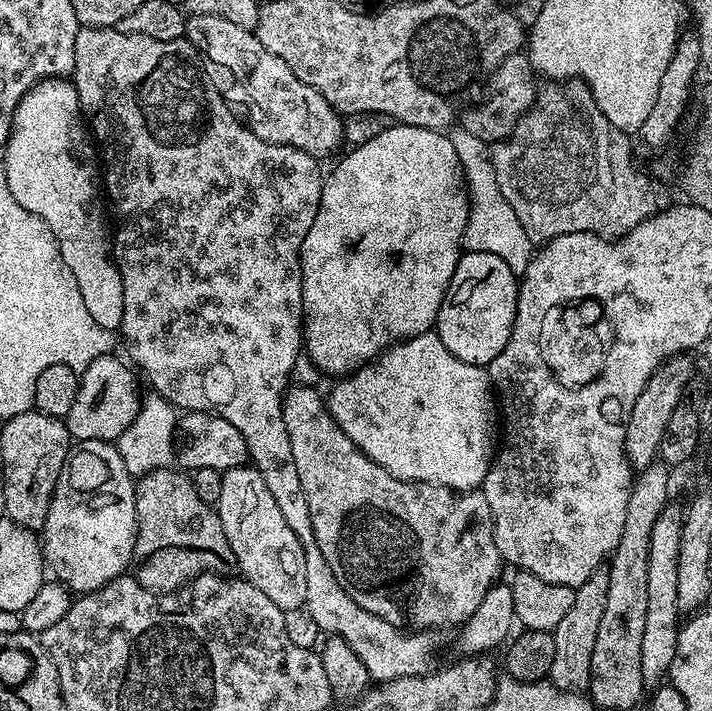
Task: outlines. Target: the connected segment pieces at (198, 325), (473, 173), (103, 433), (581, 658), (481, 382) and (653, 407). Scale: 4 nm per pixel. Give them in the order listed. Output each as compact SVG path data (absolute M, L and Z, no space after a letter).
M81 26L78 30L78 38L74 38L74 70L72 71L70 79L78 90L80 111L84 113L84 119L90 125L91 135L94 137L99 151L102 153L102 184L106 189L107 199L110 201L111 207L112 204L116 207L116 216L114 212L114 255L116 257L116 269L120 271L120 277L122 278L122 322L120 323L118 332L119 335L124 335L124 344L128 347L129 357L127 356L127 359L139 369L142 376L142 371L144 371L145 377L143 376L143 379L145 381L148 379L149 382L152 383L151 391L155 393L155 395L161 396L161 398L167 400L169 404L184 412L212 412L215 416L226 418L226 422L230 422L230 426L237 428L238 434L242 434L242 438L246 438L246 446L248 447L251 467L257 468L262 474L262 482L266 482L266 490L270 490L270 494L274 497L274 502L278 505L278 510L282 510L282 516L286 518L286 522L289 523L290 530L294 530L294 534L298 534L298 542L302 542L302 546L304 547L304 557L306 558L306 598L304 599L304 608L306 609L306 613L308 612L309 618L312 619L322 631L324 631L324 634L327 634L328 636L340 636L346 642L350 642L350 650L354 650L354 654L358 654L358 658L362 658L362 666L366 666L368 675L373 681L385 682L387 680L397 680L403 676L422 676L426 672L433 671L435 664L432 663L435 662L436 651L440 648L440 640L436 637L439 635L432 630L412 630L407 632L403 628L395 628L390 622L386 622L382 618L378 618L374 614L362 610L362 606L358 606L358 602L354 602L354 598L350 598L350 594L346 594L346 590L342 590L338 578L334 578L334 570L330 570L330 562L326 562L326 558L322 558L322 550L318 550L318 546L316 545L314 526L310 522L310 502L306 502L306 493L302 491L302 478L298 478L298 466L294 466L294 454L290 450L290 434L286 434L286 418L282 418L284 394L290 387L295 360L301 356L302 345L304 343L304 303L302 302L300 251L302 250L302 242L306 238L306 234L310 234L310 226L314 226L314 218L318 214L318 206L320 205L320 199L322 198L324 180L322 179L322 172L320 176L321 161L317 159L317 157L306 154L297 148L291 148L285 144L271 144L270 142L266 142L262 138L258 138L258 134L254 134L251 128L248 127L247 123L241 122L238 119L238 116L238 121L236 121L236 116L232 113L235 111L233 111L227 99L222 95L221 89L219 92L219 90L208 81L208 76L204 73L204 68L206 69L205 61L202 59L200 53L197 52L196 47L193 46L187 38L181 38L178 40L146 38L146 34L126 34L125 32L121 32L119 27L116 26L110 28L89 28L87 26Z
M463 126L453 127L450 139L458 154L458 162L462 162L464 180L468 186L468 221L462 241L463 247L470 252L494 254L502 258L502 262L506 262L506 266L510 266L512 272L524 273L534 255L534 242L528 237L526 230L522 230L522 222L518 222L518 214L514 214L514 206L510 206L510 202L506 202L506 197L502 195L502 190L498 186L498 174L494 174L489 145L484 144L482 138L474 138L474 134L470 134L470 130L466 130Z
M116 354L99 356L94 358L94 362L90 362L85 372L80 373L78 398L74 398L74 406L66 418L68 435L73 441L107 440L114 442L120 437L122 430L126 430L126 426L134 422L142 399L141 381L137 373L123 359L121 360L116 357Z
M600 567L582 582L574 594L574 606L558 622L554 638L554 666L550 673L550 683L562 692L588 692L590 662L594 658L594 642L598 638L598 626L606 607L606 590L610 586L607 567Z
M435 331L423 332L414 338L393 344L391 348L385 348L376 359L369 360L355 372L349 372L348 375L339 377L333 384L336 385L326 392L328 413L332 415L339 428L348 435L350 442L354 442L354 446L361 448L374 462L378 462L378 466L382 466L382 470L394 474L394 478L413 480L419 484L437 484L455 488L457 492L476 490L483 485L486 474L494 463L492 435L495 434L496 428L498 432L498 400L494 395L492 380L481 365L462 362L462 358L454 358L454 354L450 354L450 350L446 350L446 346L442 346L442 338L438 338Z
M681 354L670 357L665 364L660 364L658 370L654 370L650 382L642 386L642 394L638 394L638 402L634 402L634 410L630 410L624 449L628 465L637 473L646 470L646 466L657 463L660 444L665 439L666 422L670 422L670 414L674 414L678 402L684 399L688 384L694 378L692 358L691 355Z

